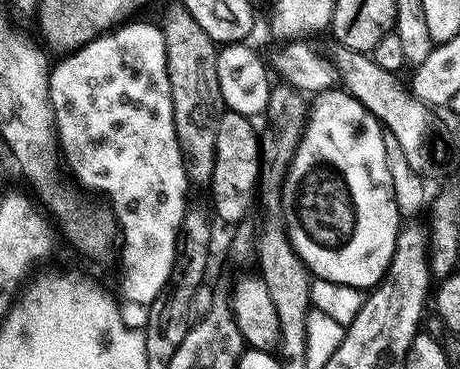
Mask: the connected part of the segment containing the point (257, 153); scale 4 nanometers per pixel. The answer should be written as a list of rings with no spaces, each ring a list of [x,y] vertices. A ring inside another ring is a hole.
[[[225,109],[218,120],[220,136],[220,166],[214,164],[210,193],[212,206],[224,222],[241,223],[248,208],[254,204],[254,191],[260,181],[261,135],[256,135],[253,119]]]

